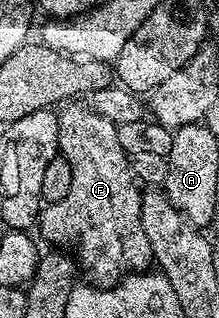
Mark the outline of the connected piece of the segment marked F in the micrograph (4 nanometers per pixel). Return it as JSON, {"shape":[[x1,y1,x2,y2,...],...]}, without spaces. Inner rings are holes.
{"shape":[[71,102,58,109,59,152,69,162,73,170,73,186,61,202,46,205,39,213,37,229,48,240,48,245,70,250,80,269,87,271,92,285,102,289,112,287,125,274,152,267,153,257,149,237,141,224,141,204,143,192,131,171,131,162,126,152,121,150,119,129,109,118,101,118,95,109,86,103]]}

